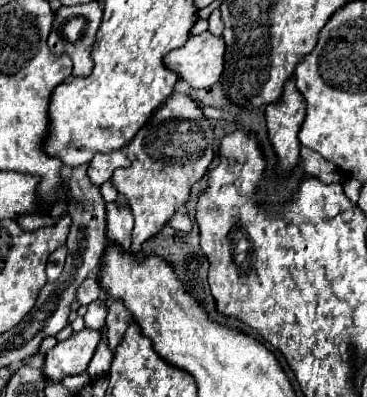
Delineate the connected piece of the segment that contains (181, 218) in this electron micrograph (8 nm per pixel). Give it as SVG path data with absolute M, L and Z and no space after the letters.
M176 213L168 222L177 231L188 233L192 229L192 222L187 214Z

